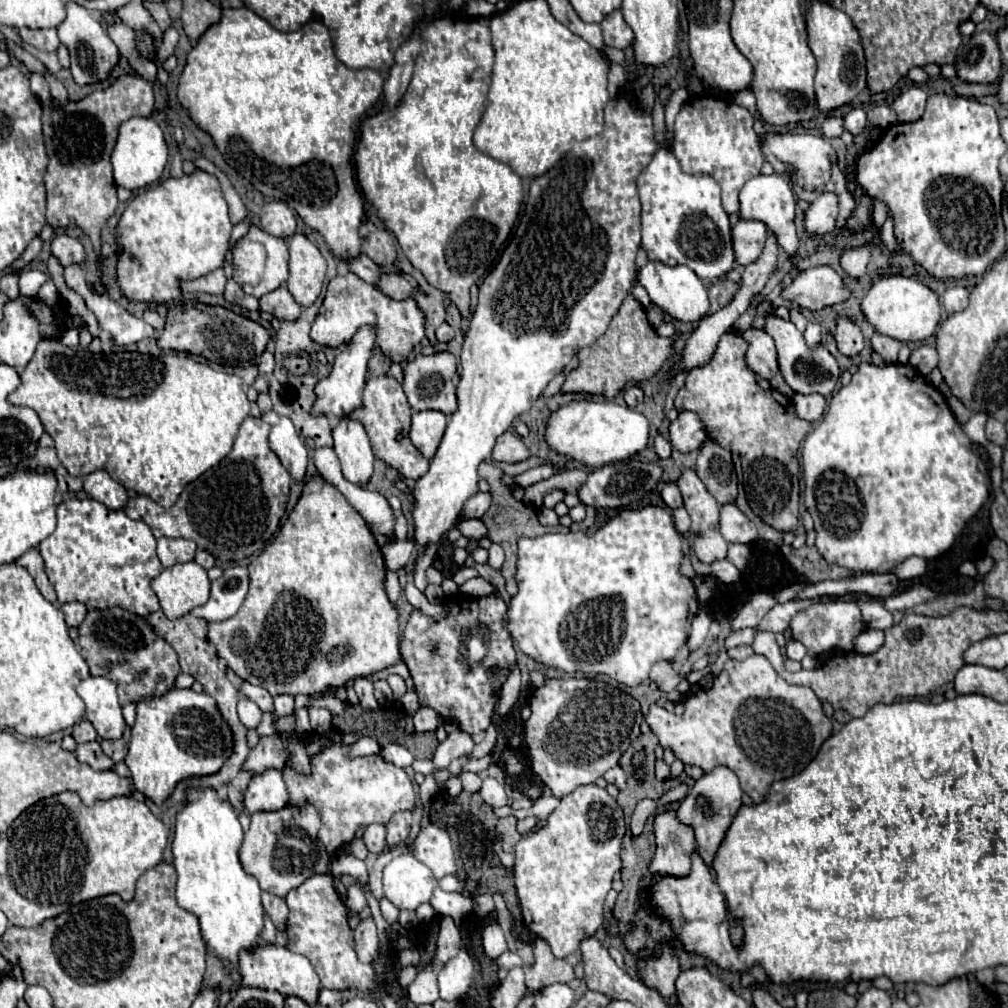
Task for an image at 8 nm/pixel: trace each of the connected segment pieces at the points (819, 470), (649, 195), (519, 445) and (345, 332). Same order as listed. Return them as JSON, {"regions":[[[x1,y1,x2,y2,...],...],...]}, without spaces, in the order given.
{"regions":[[[860,363,858,371,852,375,850,385,842,387,830,401,828,413,824,413,820,425,810,431,804,439,802,447,802,469,804,469,804,503,814,519,814,529,818,533,816,547,822,553,822,557,830,563,842,565,850,571,874,571,874,573,890,573,898,563,902,563,906,557,918,555,924,559,934,559,948,551,954,543,954,539,962,533,964,525,978,513,978,509,988,499,988,487,986,479,978,471,978,457,972,451,972,441,962,431,960,423,954,419,944,395,926,381,926,377,914,369,912,365,902,363,888,363,888,365,874,365,874,363]],[[658,149,636,184,642,207,641,246,648,251,648,259,686,265,710,285,732,271,736,263,732,227,720,203,720,187,710,175,684,173,670,149]],[[512,431,502,433,502,437,498,437,494,451,492,451,492,459,504,461,504,463,518,463,518,461,524,461,528,457,530,457,530,453,528,453,524,441]],[[354,273,336,275,328,283,324,303,310,329,310,337,320,345,338,347,350,341,350,337,358,331,358,325,366,323,378,325,378,349,394,363,404,361,412,353,414,345,424,339,424,313,418,309,412,297,406,301,394,301]]]}

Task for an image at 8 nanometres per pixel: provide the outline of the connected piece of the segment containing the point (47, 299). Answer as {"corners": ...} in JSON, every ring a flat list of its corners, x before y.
{"corners":[[48,279,48,281,40,287,40,291,38,291,38,295,36,295,36,299,44,301,44,303,48,303,48,305,56,305,56,297,58,297,58,291,56,291,52,279]]}

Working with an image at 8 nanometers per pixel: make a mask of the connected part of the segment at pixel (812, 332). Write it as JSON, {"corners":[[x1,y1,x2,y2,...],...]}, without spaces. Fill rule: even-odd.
{"corners":[[810,323,804,331,804,339,806,339,806,345,808,347,816,347,820,345,820,325,818,323]]}

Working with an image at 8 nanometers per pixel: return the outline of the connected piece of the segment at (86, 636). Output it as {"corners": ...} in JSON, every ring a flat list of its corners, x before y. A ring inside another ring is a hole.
{"corners":[[120,607,88,611,86,619,78,627,76,647,88,663,92,675,118,681,118,697,122,705,170,691,174,687,174,677,180,673,174,649,170,649,170,645,166,645,166,641,150,629,146,619]]}

